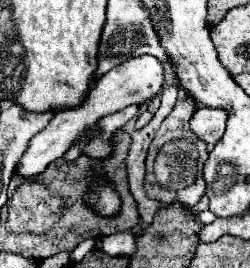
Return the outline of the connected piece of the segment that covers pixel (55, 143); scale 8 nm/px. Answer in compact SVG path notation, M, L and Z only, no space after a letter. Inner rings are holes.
M150 54L130 58L128 62L112 68L110 72L106 72L102 78L96 80L96 84L88 90L88 96L84 98L80 106L60 110L60 118L52 118L50 124L32 138L28 150L24 152L24 158L20 160L20 166L16 166L16 172L26 178L44 172L50 162L54 162L56 158L62 158L70 150L70 146L82 134L86 134L100 118L112 112L118 112L130 104L144 104L146 100L150 100L154 94L160 92L162 82L164 82L164 68L158 62L158 58Z

